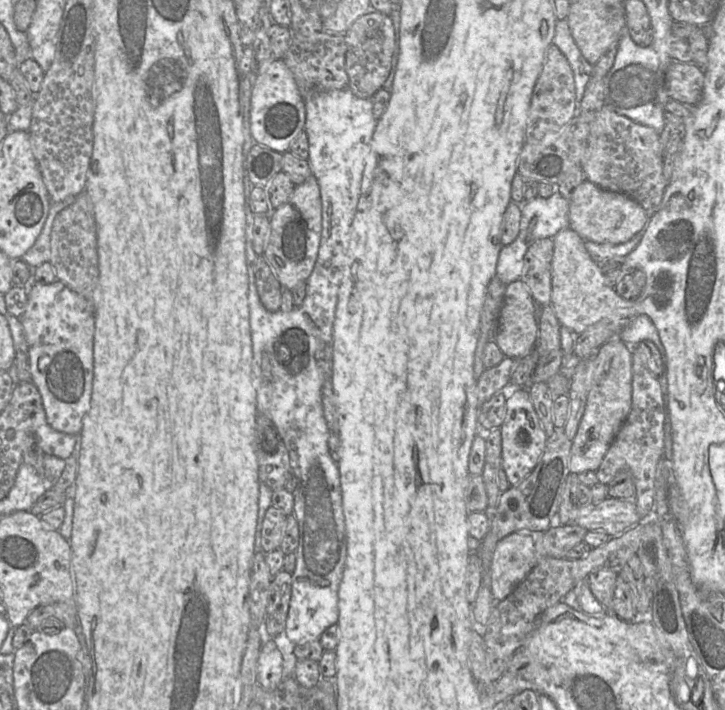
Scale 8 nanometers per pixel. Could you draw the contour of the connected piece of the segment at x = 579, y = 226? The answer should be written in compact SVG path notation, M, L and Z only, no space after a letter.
M589 180L579 184L569 200L569 228L583 240L598 244L620 244L629 241L643 230L649 217L645 210L629 196L605 190Z

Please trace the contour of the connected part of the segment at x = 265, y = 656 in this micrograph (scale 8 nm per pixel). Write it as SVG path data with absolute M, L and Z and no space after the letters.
M273 639L262 644L257 662L257 683L274 689L283 680L283 656Z

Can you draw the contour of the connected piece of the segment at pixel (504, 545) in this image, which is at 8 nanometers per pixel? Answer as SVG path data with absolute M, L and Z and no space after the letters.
M514 532L501 539L496 545L491 564L494 599L506 599L535 565L535 536Z

